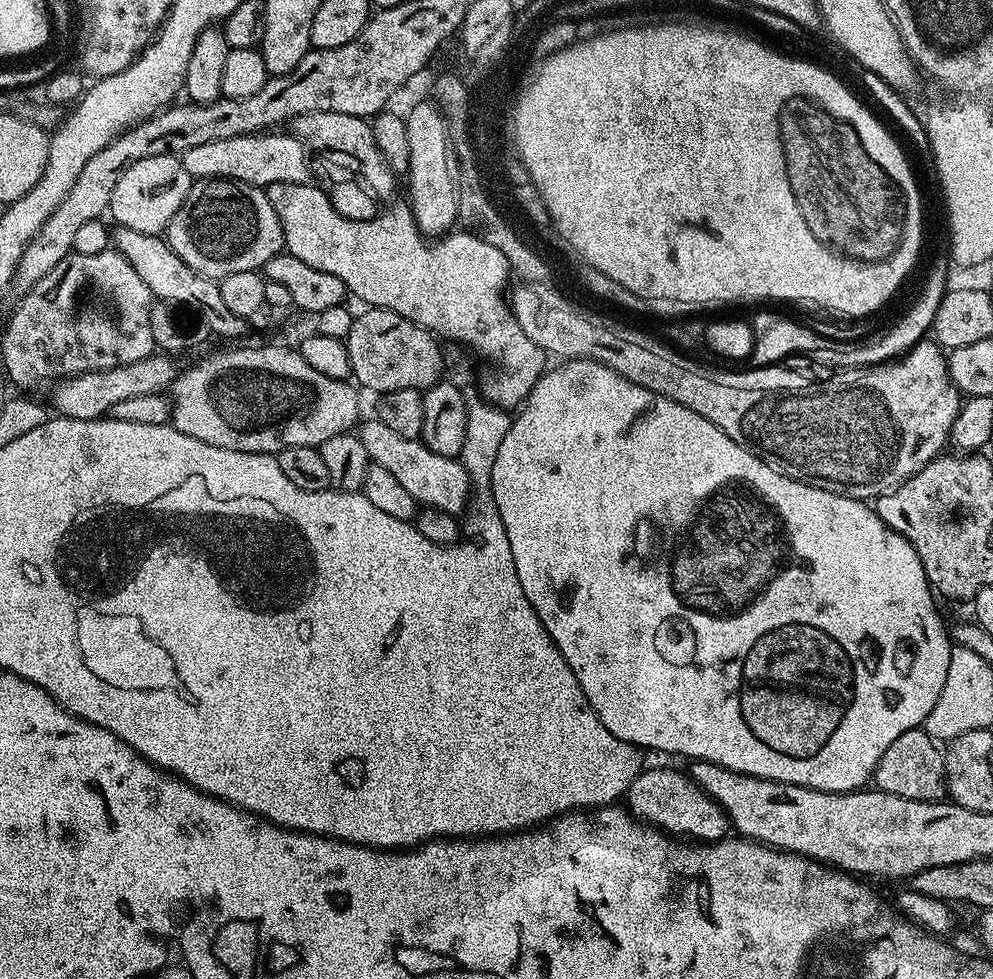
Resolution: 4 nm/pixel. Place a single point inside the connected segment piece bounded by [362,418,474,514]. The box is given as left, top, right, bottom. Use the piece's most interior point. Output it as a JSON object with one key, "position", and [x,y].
{"position":[436,481]}

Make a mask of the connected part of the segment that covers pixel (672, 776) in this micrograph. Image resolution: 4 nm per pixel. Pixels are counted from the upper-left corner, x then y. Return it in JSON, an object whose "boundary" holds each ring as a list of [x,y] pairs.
{"boundary":[[[645,767],[628,787],[627,811],[637,820],[650,824],[672,838],[683,838],[688,842],[715,842],[729,835],[728,815],[702,791],[691,775],[675,772],[672,768]]]}

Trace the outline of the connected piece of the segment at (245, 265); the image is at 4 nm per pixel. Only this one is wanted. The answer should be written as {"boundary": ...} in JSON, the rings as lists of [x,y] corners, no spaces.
{"boundary":[[[222,179],[205,180],[199,188],[184,207],[178,210],[166,229],[168,245],[182,258],[182,262],[186,262],[186,266],[203,276],[223,278],[242,270],[254,272],[263,269],[270,258],[280,255],[285,247],[284,227],[280,225],[280,216],[274,210],[265,189],[256,188],[252,184],[241,184],[239,180]]]}

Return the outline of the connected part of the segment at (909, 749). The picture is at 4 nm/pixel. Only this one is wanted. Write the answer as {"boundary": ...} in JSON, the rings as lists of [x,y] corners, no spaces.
{"boundary":[[[923,727],[911,728],[906,730],[906,734],[898,734],[898,738],[890,742],[886,754],[882,754],[878,762],[874,784],[879,791],[898,794],[898,798],[910,798],[918,802],[943,801],[946,796],[946,781],[941,745],[933,740]]]}

